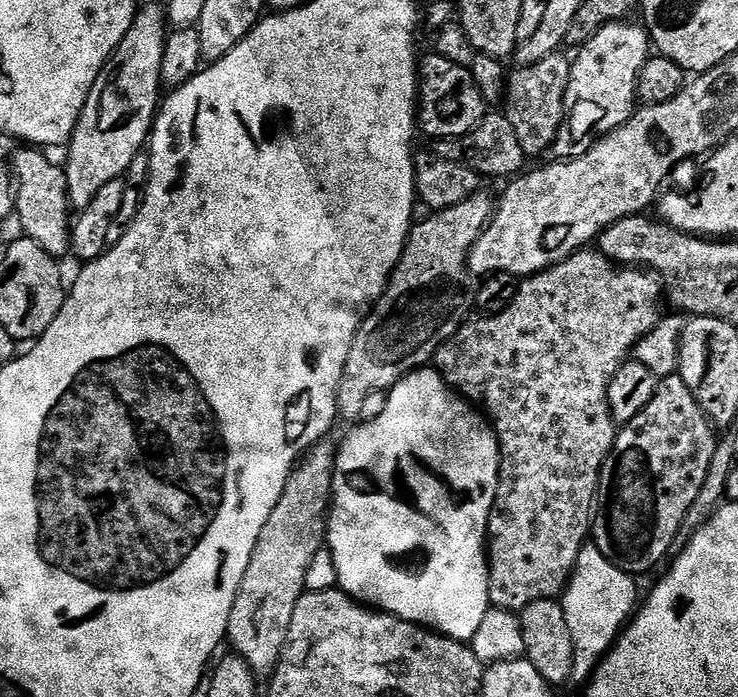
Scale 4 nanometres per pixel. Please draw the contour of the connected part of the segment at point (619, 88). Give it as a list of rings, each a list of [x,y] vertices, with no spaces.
[[[617,22],[614,24],[607,24],[604,28],[599,28],[595,34],[588,39],[584,45],[579,49],[580,52],[571,61],[570,76],[568,89],[565,92],[564,106],[566,109],[566,115],[564,120],[560,124],[560,129],[557,132],[556,140],[553,141],[550,156],[553,161],[559,162],[561,160],[577,160],[579,156],[585,156],[589,150],[596,145],[598,140],[601,140],[603,136],[608,136],[613,132],[615,128],[621,128],[624,123],[632,117],[633,112],[638,108],[638,97],[636,94],[636,82],[638,80],[638,74],[642,70],[642,66],[650,59],[650,37],[648,35],[648,29],[643,23],[637,22]]]

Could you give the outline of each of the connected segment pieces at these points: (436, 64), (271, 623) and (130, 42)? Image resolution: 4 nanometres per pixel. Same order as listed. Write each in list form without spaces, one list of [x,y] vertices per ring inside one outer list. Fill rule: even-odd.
[[[429,54],[418,64],[420,90],[418,93],[418,128],[421,133],[437,140],[459,140],[468,136],[482,123],[490,111],[478,82],[474,82],[471,68],[458,66],[446,58]]]
[[[328,443],[312,445],[301,455],[292,473],[288,475],[288,481],[282,490],[282,498],[278,498],[278,506],[274,506],[266,526],[262,526],[262,534],[258,534],[254,554],[250,554],[250,566],[246,566],[242,586],[230,610],[227,643],[229,645],[232,643],[231,651],[241,656],[260,678],[271,677],[276,670],[276,663],[280,661],[280,650],[290,630],[290,618],[294,618],[294,606],[298,606],[298,598],[305,593],[304,583],[310,558],[314,558],[314,554],[318,554],[318,550],[326,544],[328,513],[332,502],[332,471],[336,465],[337,450],[335,443]]]
[[[148,4],[145,8],[143,5],[136,13],[132,28],[126,30],[126,38],[122,38],[122,42],[98,74],[86,98],[86,106],[82,106],[80,121],[76,123],[72,139],[66,145],[68,164],[66,163],[64,172],[68,179],[68,198],[73,209],[90,206],[90,202],[94,202],[94,197],[98,195],[98,190],[102,190],[106,182],[121,179],[131,167],[136,155],[145,151],[152,134],[152,126],[156,122],[156,113],[162,103],[162,54],[166,50],[169,31],[165,5]]]

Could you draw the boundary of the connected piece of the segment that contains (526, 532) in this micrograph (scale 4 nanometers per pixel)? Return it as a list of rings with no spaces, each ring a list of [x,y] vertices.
[[[581,250],[581,251],[579,251],[579,252],[575,252],[575,254],[574,254],[574,255],[572,255],[572,256],[568,256],[568,257],[566,257],[566,259],[565,259],[565,260],[563,260],[563,261],[562,261],[562,262],[558,262],[558,263],[557,263],[557,264],[556,264],[556,265],[555,265],[555,266],[554,266],[554,267],[553,267],[553,268],[547,268],[547,269],[546,269],[546,270],[542,270],[542,271],[541,271],[541,272],[535,272],[535,274],[533,274],[533,275],[532,275],[532,276],[529,276],[529,277],[527,277],[527,278],[524,278],[524,279],[521,279],[521,280],[520,280],[520,281],[519,281],[519,284],[518,284],[518,287],[517,287],[517,289],[516,289],[516,293],[515,293],[515,294],[514,294],[514,298],[513,298],[513,299],[512,299],[512,301],[511,301],[511,302],[510,302],[510,306],[506,306],[506,310],[502,310],[502,311],[501,311],[501,312],[499,312],[499,313],[498,313],[498,314],[494,314],[494,315],[493,315],[493,316],[485,316],[485,315],[483,315],[483,314],[480,314],[480,315],[477,315],[477,316],[476,316],[476,317],[475,317],[475,318],[469,318],[469,319],[467,319],[467,320],[465,320],[465,321],[464,321],[464,323],[463,323],[463,324],[461,324],[461,325],[460,325],[460,328],[459,328],[459,330],[457,330],[457,331],[456,331],[456,333],[455,333],[455,334],[453,334],[453,335],[452,335],[452,337],[451,337],[451,338],[450,338],[450,339],[449,339],[449,340],[447,340],[447,341],[446,341],[446,342],[445,342],[445,343],[444,343],[444,345],[443,345],[443,346],[441,346],[441,347],[440,347],[440,349],[439,349],[439,350],[438,350],[438,351],[437,351],[437,352],[436,352],[436,354],[435,354],[435,357],[434,357],[434,367],[435,367],[435,369],[436,369],[436,371],[437,371],[437,372],[439,372],[439,373],[440,373],[440,377],[442,377],[442,379],[444,379],[444,380],[445,380],[445,382],[446,382],[446,383],[447,383],[447,384],[449,384],[449,385],[450,385],[450,386],[451,386],[451,388],[454,388],[454,389],[456,389],[456,391],[457,391],[457,392],[459,392],[459,393],[460,393],[460,395],[461,395],[461,396],[463,396],[463,397],[464,397],[464,399],[465,399],[465,400],[467,400],[467,401],[469,401],[469,402],[471,402],[471,403],[472,403],[472,404],[473,404],[473,405],[475,405],[475,407],[476,407],[476,408],[477,408],[477,409],[480,409],[480,410],[482,410],[482,412],[483,412],[483,415],[484,415],[484,416],[485,416],[485,417],[487,417],[487,419],[488,419],[488,420],[489,420],[489,421],[490,421],[490,423],[491,423],[491,426],[492,426],[492,431],[493,431],[493,432],[495,432],[495,433],[496,433],[496,441],[498,441],[498,442],[499,442],[499,443],[500,443],[500,477],[499,477],[499,478],[498,478],[498,490],[497,490],[497,491],[496,491],[496,501],[495,501],[495,502],[494,502],[494,506],[493,506],[493,507],[492,507],[492,513],[491,513],[491,514],[490,514],[490,518],[489,518],[489,519],[488,519],[488,538],[487,538],[487,541],[486,541],[486,555],[487,555],[487,557],[488,557],[488,602],[489,602],[489,605],[491,605],[491,607],[493,607],[493,608],[501,608],[501,609],[502,609],[502,610],[506,610],[506,611],[507,611],[507,612],[514,612],[514,613],[517,613],[517,614],[518,614],[518,613],[519,613],[519,612],[520,612],[520,611],[521,611],[521,610],[523,610],[523,608],[525,608],[525,607],[526,607],[526,606],[530,606],[530,602],[538,602],[538,601],[539,601],[539,600],[554,600],[554,599],[557,599],[557,597],[559,597],[559,596],[560,596],[560,595],[561,595],[561,593],[563,593],[563,591],[564,591],[564,589],[565,589],[565,588],[567,588],[567,587],[568,587],[568,578],[569,578],[569,576],[571,576],[571,574],[572,574],[572,571],[573,571],[573,570],[574,570],[574,566],[575,566],[575,565],[576,565],[576,562],[577,562],[577,560],[578,560],[578,554],[579,554],[579,553],[580,553],[580,552],[581,552],[581,550],[582,550],[582,549],[583,549],[583,548],[584,548],[584,545],[585,545],[585,544],[587,544],[587,543],[589,543],[589,540],[590,540],[590,533],[591,533],[591,531],[592,531],[592,517],[593,517],[593,515],[594,515],[594,501],[595,501],[595,499],[596,499],[596,487],[597,487],[597,486],[598,486],[598,482],[599,482],[599,481],[600,481],[600,467],[602,467],[602,466],[603,466],[603,465],[604,465],[604,463],[605,463],[605,462],[606,462],[606,458],[607,458],[607,457],[608,457],[608,455],[609,455],[609,454],[610,454],[610,450],[611,450],[611,449],[612,449],[612,447],[613,447],[613,446],[614,446],[614,442],[615,442],[615,441],[616,441],[616,433],[617,433],[617,431],[618,431],[618,425],[617,425],[617,423],[616,423],[616,421],[615,421],[615,420],[613,420],[613,419],[612,419],[612,411],[611,411],[611,410],[610,410],[610,406],[609,406],[609,405],[608,405],[608,387],[609,387],[609,386],[610,386],[610,382],[611,382],[611,381],[612,381],[612,379],[613,379],[613,378],[614,378],[614,374],[618,374],[618,370],[619,370],[619,369],[620,369],[620,367],[622,367],[622,365],[624,365],[624,364],[625,364],[625,363],[626,363],[626,361],[627,361],[627,360],[628,360],[628,359],[629,359],[629,356],[630,356],[630,353],[631,353],[631,352],[632,352],[632,351],[633,351],[633,349],[635,349],[635,347],[636,347],[636,344],[637,344],[637,342],[638,342],[638,341],[640,341],[640,339],[642,339],[642,337],[644,337],[644,336],[645,336],[645,335],[646,335],[646,334],[650,334],[650,330],[654,330],[654,326],[655,326],[655,325],[656,325],[656,324],[659,324],[659,323],[660,323],[660,321],[661,321],[661,319],[662,319],[662,311],[661,311],[661,312],[660,312],[660,296],[661,296],[661,300],[662,300],[662,293],[663,293],[663,292],[664,292],[664,291],[665,291],[665,288],[666,288],[666,284],[665,284],[665,281],[664,281],[664,280],[663,280],[663,279],[662,279],[662,277],[661,277],[661,275],[660,275],[660,273],[659,273],[659,271],[656,271],[656,270],[645,270],[645,269],[644,269],[644,268],[643,268],[643,267],[640,267],[640,266],[625,266],[625,265],[622,265],[622,264],[616,264],[616,263],[615,263],[615,262],[613,262],[613,260],[609,260],[609,259],[608,259],[608,257],[607,257],[607,256],[603,256],[603,255],[602,255],[602,254],[601,254],[601,252],[599,252],[599,250]]]

